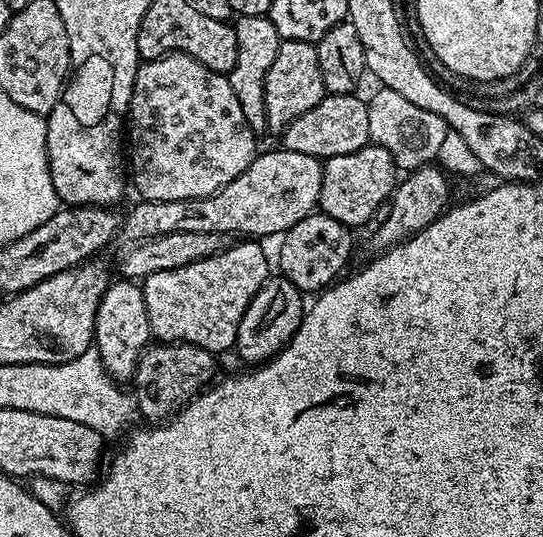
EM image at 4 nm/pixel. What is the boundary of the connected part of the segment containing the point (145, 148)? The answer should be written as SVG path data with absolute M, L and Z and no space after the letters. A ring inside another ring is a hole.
M173 53L164 55L160 59L149 59L141 62L140 68L136 71L134 85L132 86L132 100L128 106L126 116L126 163L130 168L130 183L136 186L136 191L140 194L141 200L153 203L154 201L186 201L187 199L201 199L207 195L221 191L234 177L251 165L252 160L258 154L256 148L257 136L250 129L246 121L246 113L242 113L242 105L238 105L238 97L234 97L234 89L230 85L227 74L219 71L211 71L206 65L202 65L194 57Z

